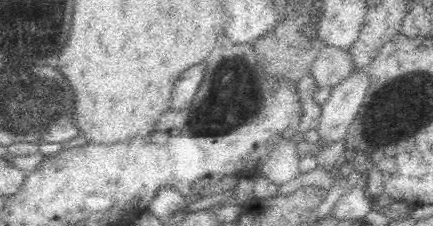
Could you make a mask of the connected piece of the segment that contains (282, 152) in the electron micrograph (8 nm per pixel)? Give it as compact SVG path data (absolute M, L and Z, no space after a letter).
M284 137L275 143L266 163L262 166L261 173L277 183L287 183L300 173L300 160L299 149L293 137Z

